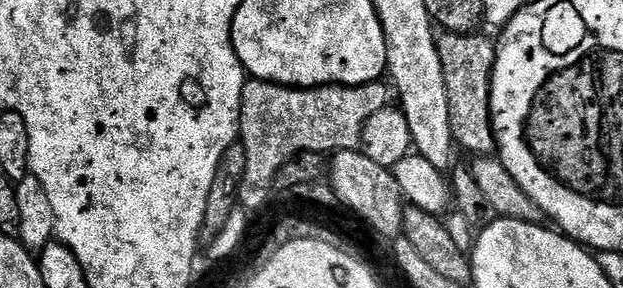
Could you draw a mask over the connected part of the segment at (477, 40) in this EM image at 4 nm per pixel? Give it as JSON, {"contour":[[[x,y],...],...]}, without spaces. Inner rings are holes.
{"contour":[[[482,32],[448,33],[438,38],[441,71],[445,75],[445,95],[449,95],[451,139],[475,157],[489,157],[496,152],[495,132],[491,126],[491,76],[495,66],[496,42],[482,37]]]}

